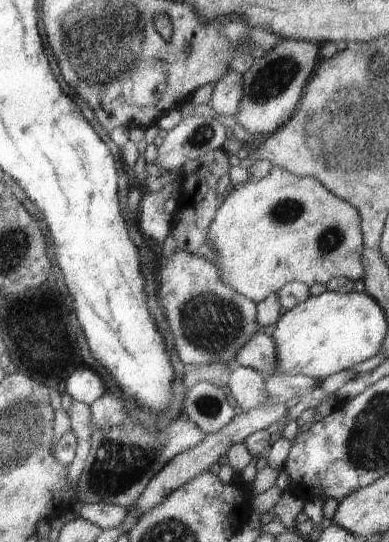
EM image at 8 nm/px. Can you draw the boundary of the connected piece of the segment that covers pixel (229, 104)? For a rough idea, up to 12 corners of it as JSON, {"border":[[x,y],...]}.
{"border":[[233,69],[214,85],[209,105],[235,120],[244,75]]}

